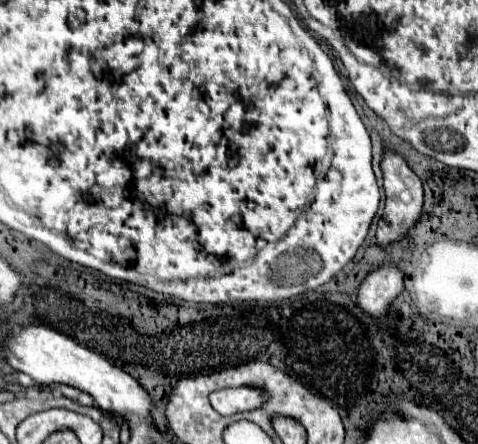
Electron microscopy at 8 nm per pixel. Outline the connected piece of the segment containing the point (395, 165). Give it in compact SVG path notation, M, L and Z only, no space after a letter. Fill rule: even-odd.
M392 151L384 153L382 161L382 173L384 173L384 193L386 193L386 207L384 207L384 221L378 223L376 239L380 245L388 245L394 239L400 239L406 235L406 231L414 225L414 221L422 213L422 201L424 201L424 191L418 175L408 167L406 159L402 155L396 155Z

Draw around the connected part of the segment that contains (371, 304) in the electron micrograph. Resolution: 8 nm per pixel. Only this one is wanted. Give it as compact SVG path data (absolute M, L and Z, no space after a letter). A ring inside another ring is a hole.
M382 265L364 277L358 291L358 303L372 317L384 317L402 289L404 273L396 265Z

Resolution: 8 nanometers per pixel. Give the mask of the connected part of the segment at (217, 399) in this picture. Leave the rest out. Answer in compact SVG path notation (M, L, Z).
M228 387L228 389L218 389L210 395L210 403L220 415L234 415L240 411L258 409L266 401L268 393L256 387Z

